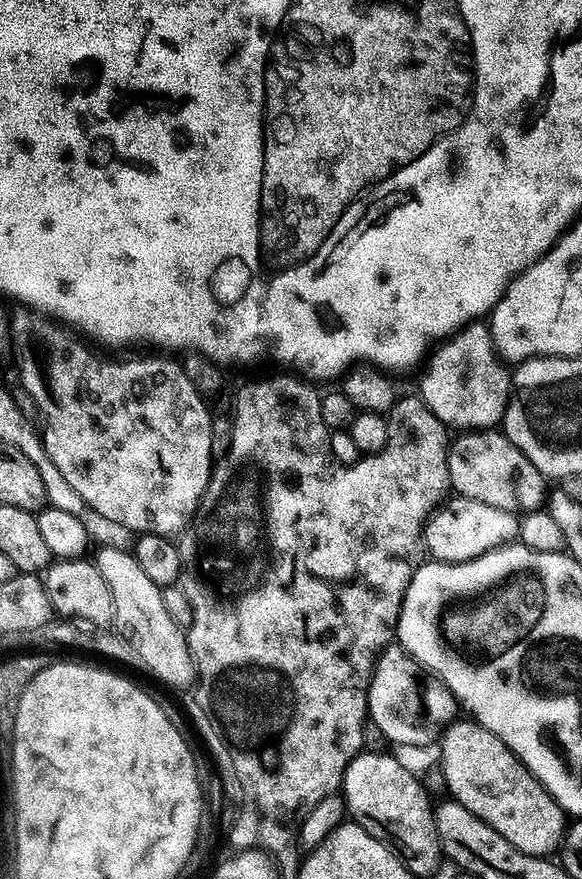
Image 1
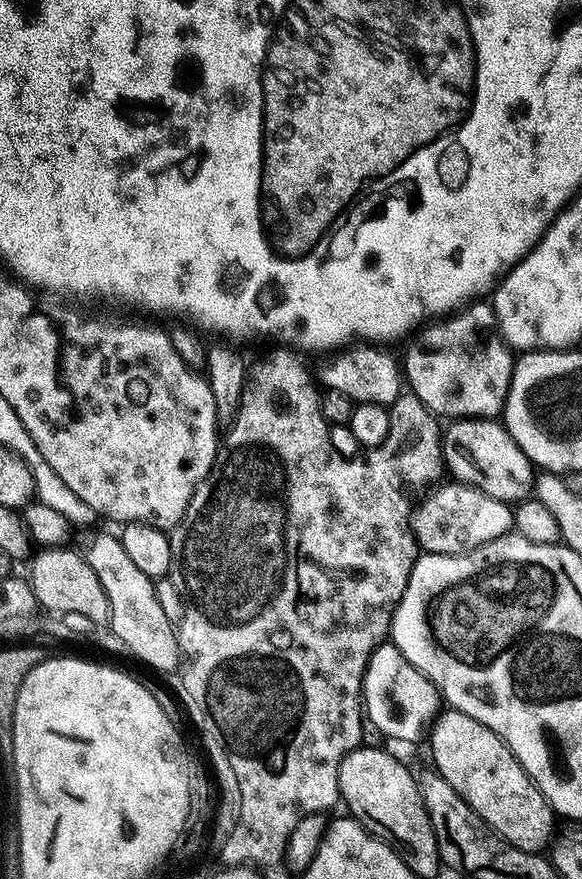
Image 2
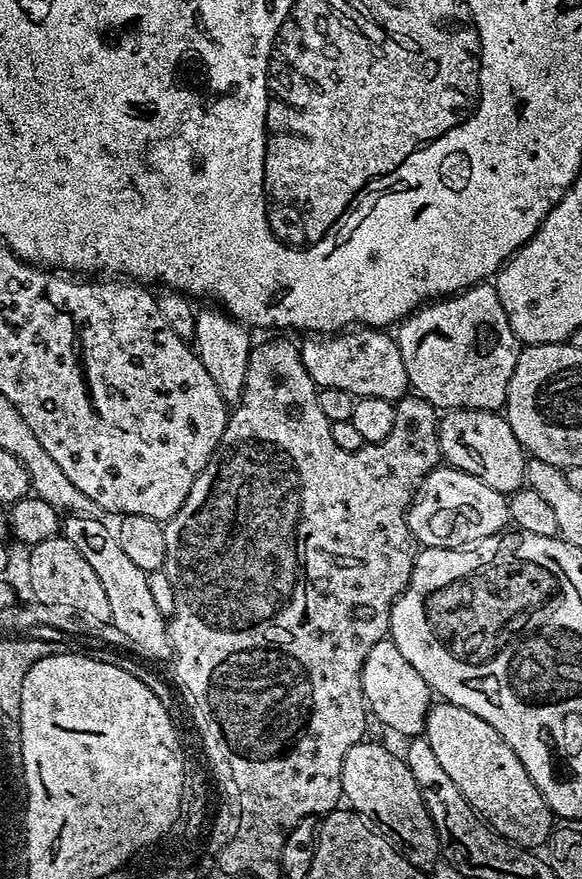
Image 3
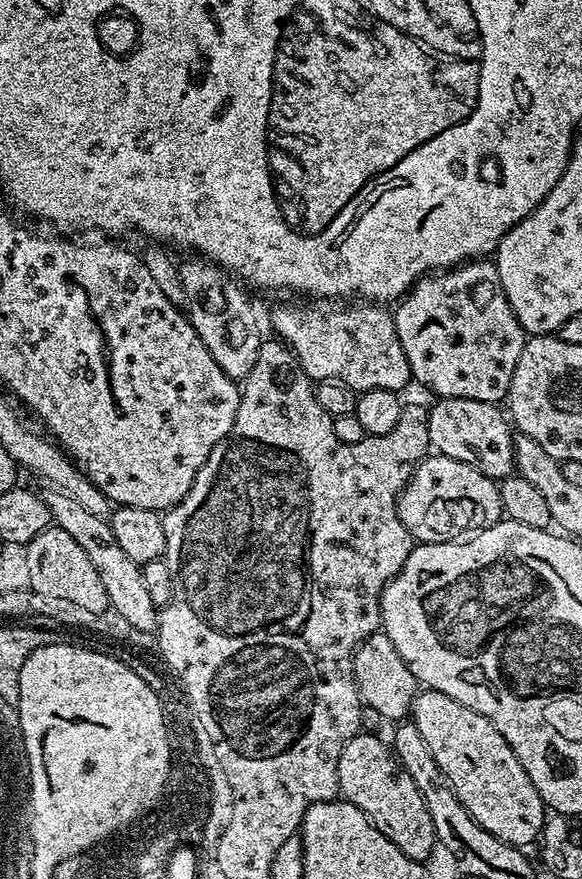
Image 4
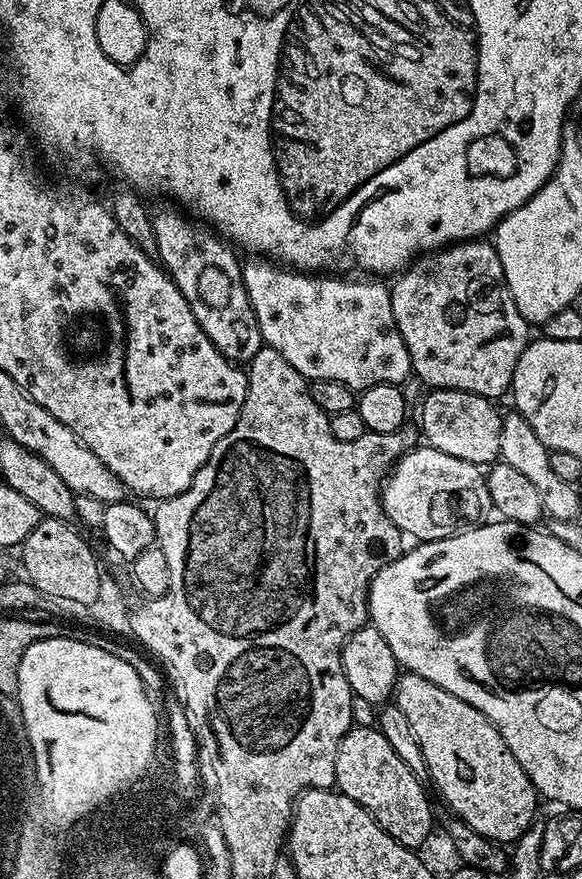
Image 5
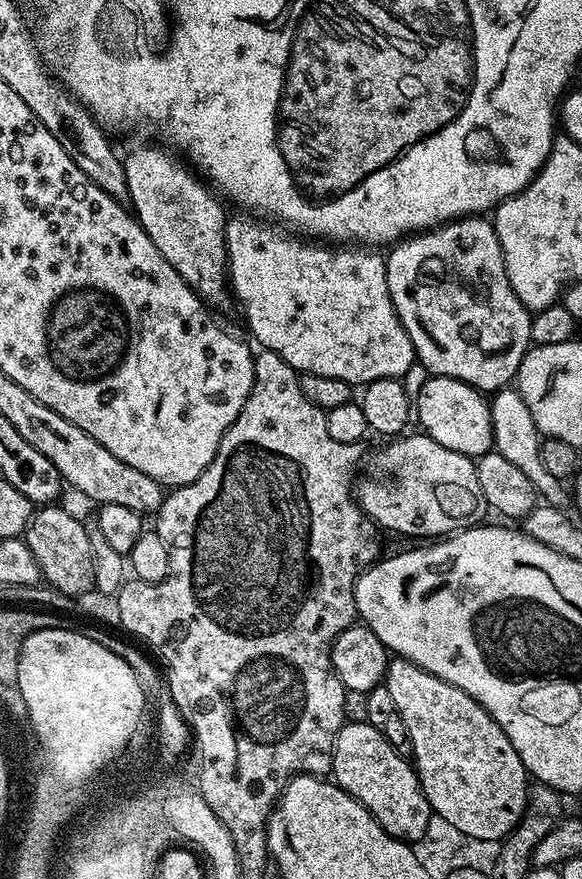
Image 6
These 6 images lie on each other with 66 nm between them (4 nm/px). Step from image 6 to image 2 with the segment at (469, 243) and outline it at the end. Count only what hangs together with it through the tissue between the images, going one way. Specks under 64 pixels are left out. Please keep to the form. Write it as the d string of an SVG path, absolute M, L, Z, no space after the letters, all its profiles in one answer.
M474 302L465 310L427 328L430 329L419 333L420 344L414 345L408 357L402 360L407 387L440 418L499 417L508 398L514 356L497 329L496 309L488 302Z

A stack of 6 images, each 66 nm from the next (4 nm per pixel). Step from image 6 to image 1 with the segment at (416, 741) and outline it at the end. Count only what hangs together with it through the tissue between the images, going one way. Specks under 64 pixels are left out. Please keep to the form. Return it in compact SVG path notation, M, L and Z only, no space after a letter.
M471 719L462 720L449 724L438 744L440 760L444 763L444 780L452 795L449 797L466 806L470 814L482 818L486 826L498 830L498 834L502 834L510 846L522 850L522 854L551 857L564 842L564 809L508 749L502 738L490 734L490 730Z

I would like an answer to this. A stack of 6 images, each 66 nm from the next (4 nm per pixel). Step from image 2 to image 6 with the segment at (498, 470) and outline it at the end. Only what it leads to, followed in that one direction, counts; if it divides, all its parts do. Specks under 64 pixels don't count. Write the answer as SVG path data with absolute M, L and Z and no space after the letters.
M429 375L427 379L414 392L414 416L424 427L421 428L423 435L463 456L479 458L493 451L494 426L490 418L492 406L489 397L458 378Z

